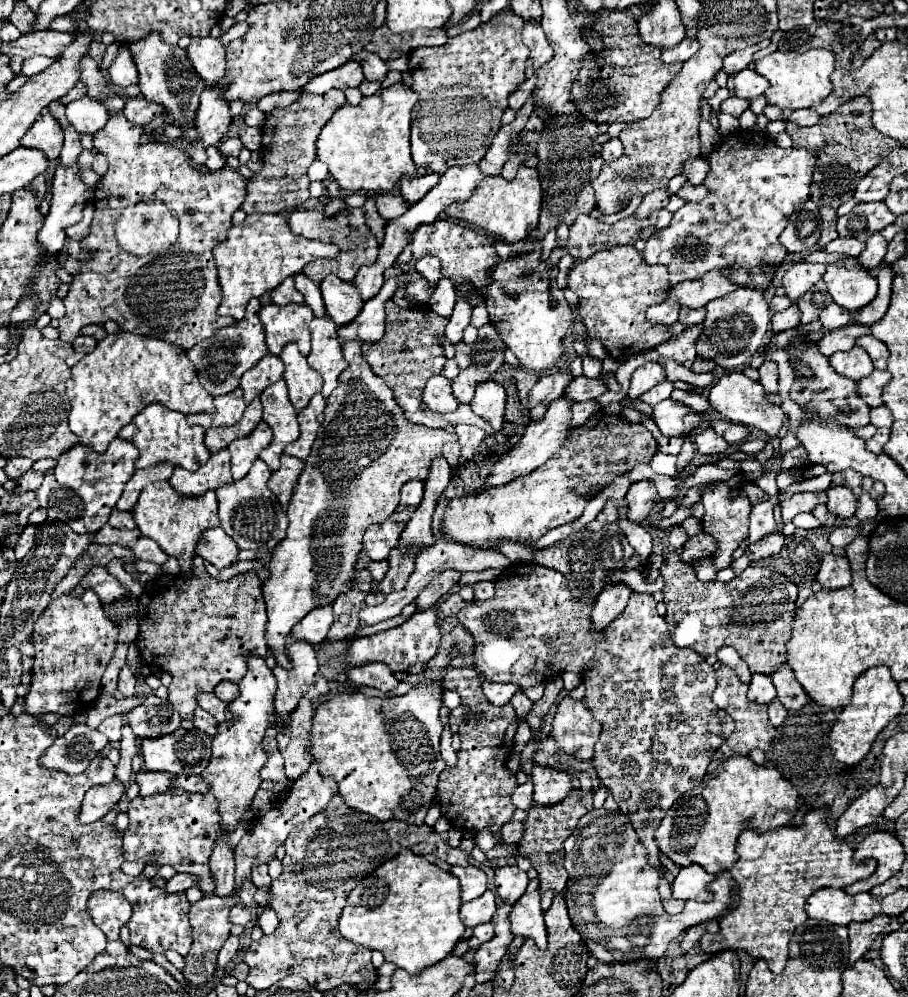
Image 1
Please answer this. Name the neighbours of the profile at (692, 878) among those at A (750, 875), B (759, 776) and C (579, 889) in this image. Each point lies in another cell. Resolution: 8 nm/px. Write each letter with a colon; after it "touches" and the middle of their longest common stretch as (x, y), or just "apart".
A: apart
B: touches (701, 867)
C: touches (708, 890)

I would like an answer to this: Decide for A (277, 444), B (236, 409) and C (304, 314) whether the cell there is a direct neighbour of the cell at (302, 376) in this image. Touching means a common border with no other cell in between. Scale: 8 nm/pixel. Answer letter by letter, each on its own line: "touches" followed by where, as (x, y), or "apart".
A: touches (288, 396)
B: apart
C: touches (297, 347)

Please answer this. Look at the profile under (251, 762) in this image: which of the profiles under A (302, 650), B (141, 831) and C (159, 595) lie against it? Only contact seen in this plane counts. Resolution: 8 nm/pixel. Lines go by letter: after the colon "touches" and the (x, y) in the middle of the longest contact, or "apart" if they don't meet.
A: touches (274, 695)
B: touches (213, 797)
C: touches (247, 664)

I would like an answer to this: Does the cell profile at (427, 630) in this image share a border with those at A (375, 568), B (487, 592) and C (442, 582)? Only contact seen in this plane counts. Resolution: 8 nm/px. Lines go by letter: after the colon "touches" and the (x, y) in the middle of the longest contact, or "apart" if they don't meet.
A: apart
B: apart
C: touches (426, 609)

